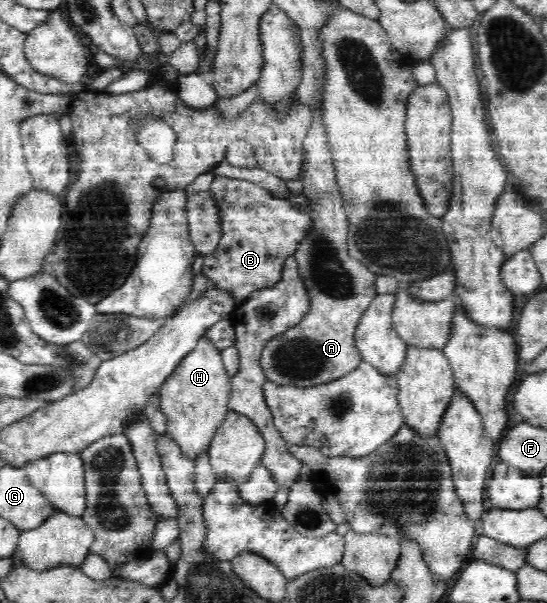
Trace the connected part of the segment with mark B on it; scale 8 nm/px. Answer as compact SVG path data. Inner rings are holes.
M217 176L209 188L214 193L218 211L220 211L220 227L222 235L216 250L204 257L201 273L210 283L216 283L222 290L232 291L234 302L243 301L257 290L274 286L281 278L286 259L294 255L298 245L308 236L313 228L313 217L304 209L291 203L288 198L281 199L272 195L269 190L246 180L233 180Z

